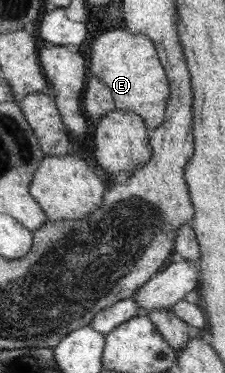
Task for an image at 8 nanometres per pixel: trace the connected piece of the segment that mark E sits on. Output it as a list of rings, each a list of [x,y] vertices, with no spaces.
[[[122,27],[104,31],[92,43],[92,57],[87,66],[88,77],[82,98],[82,109],[92,124],[114,108],[127,109],[139,115],[151,131],[164,121],[167,99],[170,97],[170,82],[167,79],[167,71],[161,64],[161,58],[158,57],[157,49],[148,37],[141,33],[134,35]]]

